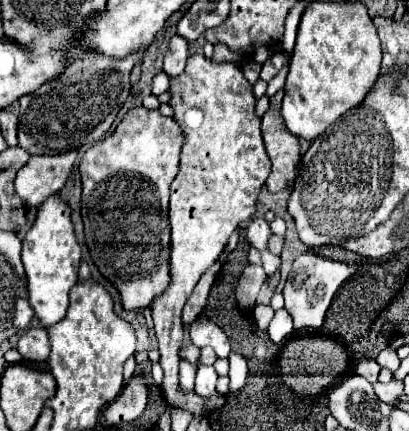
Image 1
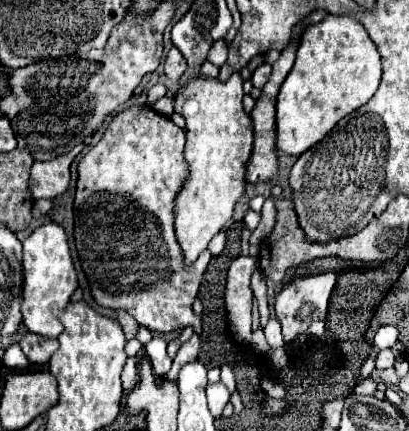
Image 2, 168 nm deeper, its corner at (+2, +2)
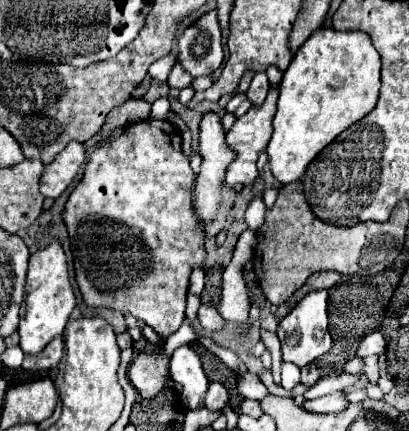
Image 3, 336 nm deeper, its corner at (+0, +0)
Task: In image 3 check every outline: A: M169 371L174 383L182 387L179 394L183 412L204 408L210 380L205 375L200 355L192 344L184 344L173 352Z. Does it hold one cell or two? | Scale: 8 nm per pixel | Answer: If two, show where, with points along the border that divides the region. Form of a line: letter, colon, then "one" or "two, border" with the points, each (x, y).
A: one

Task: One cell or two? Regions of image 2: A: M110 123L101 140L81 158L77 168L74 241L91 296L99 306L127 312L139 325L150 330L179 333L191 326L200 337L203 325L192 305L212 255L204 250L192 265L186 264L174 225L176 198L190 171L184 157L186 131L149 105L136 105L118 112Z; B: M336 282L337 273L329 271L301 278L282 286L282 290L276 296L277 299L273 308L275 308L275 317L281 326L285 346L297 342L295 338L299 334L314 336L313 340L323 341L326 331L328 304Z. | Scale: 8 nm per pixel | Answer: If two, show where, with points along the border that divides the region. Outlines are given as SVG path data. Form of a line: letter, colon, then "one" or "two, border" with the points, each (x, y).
A: one
B: one

